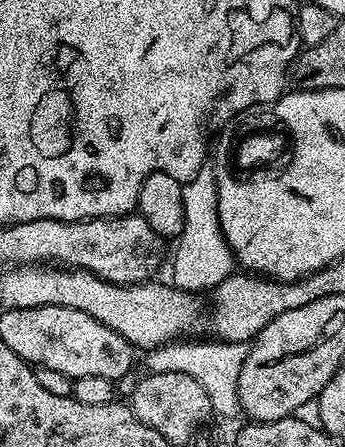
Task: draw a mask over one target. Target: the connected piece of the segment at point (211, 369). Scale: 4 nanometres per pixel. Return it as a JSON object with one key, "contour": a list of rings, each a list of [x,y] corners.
{"contour":[[[185,339],[161,345],[146,352],[145,369],[150,373],[164,373],[177,371],[193,377],[209,397],[212,412],[216,416],[231,417],[240,412],[239,396],[237,395],[237,382],[240,378],[241,367],[247,358],[248,346],[244,342],[199,341],[203,339]]]}

